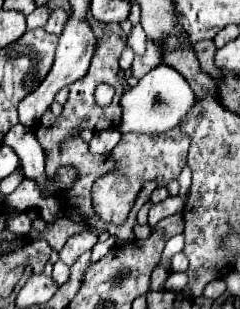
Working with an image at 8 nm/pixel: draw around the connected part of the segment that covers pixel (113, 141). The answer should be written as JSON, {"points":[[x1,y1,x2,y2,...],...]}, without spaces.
{"points":[[117,128,95,132,93,140,89,142,89,150,97,152,97,154,107,154,107,152,111,152,117,146,119,138,121,138,121,132]]}

